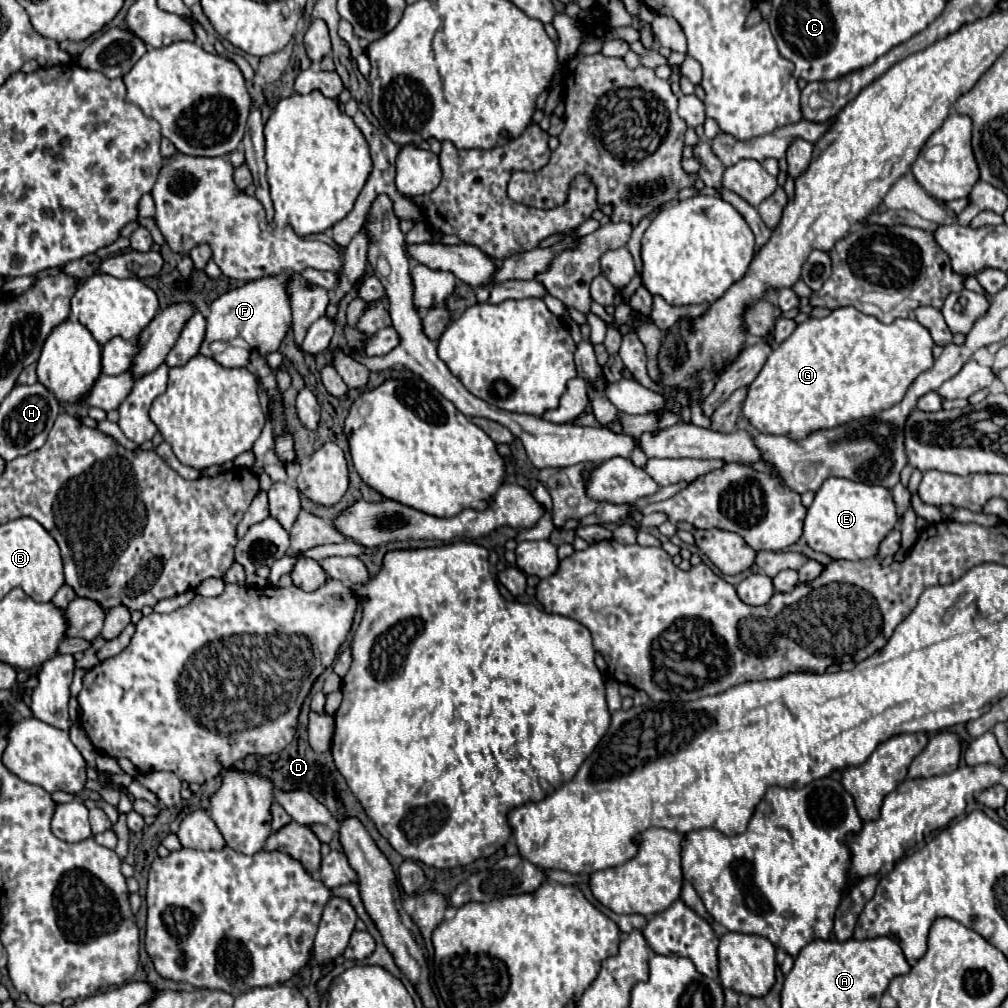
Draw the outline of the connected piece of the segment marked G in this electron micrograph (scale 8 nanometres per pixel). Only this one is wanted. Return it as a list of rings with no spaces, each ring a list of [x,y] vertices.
[[[853,306],[837,308],[827,318],[809,318],[783,344],[773,346],[761,372],[749,384],[743,414],[759,432],[787,434],[793,440],[819,428],[833,428],[849,420],[873,416],[899,404],[913,380],[933,366],[933,346],[929,330],[913,318],[897,318],[891,324],[883,324]]]

